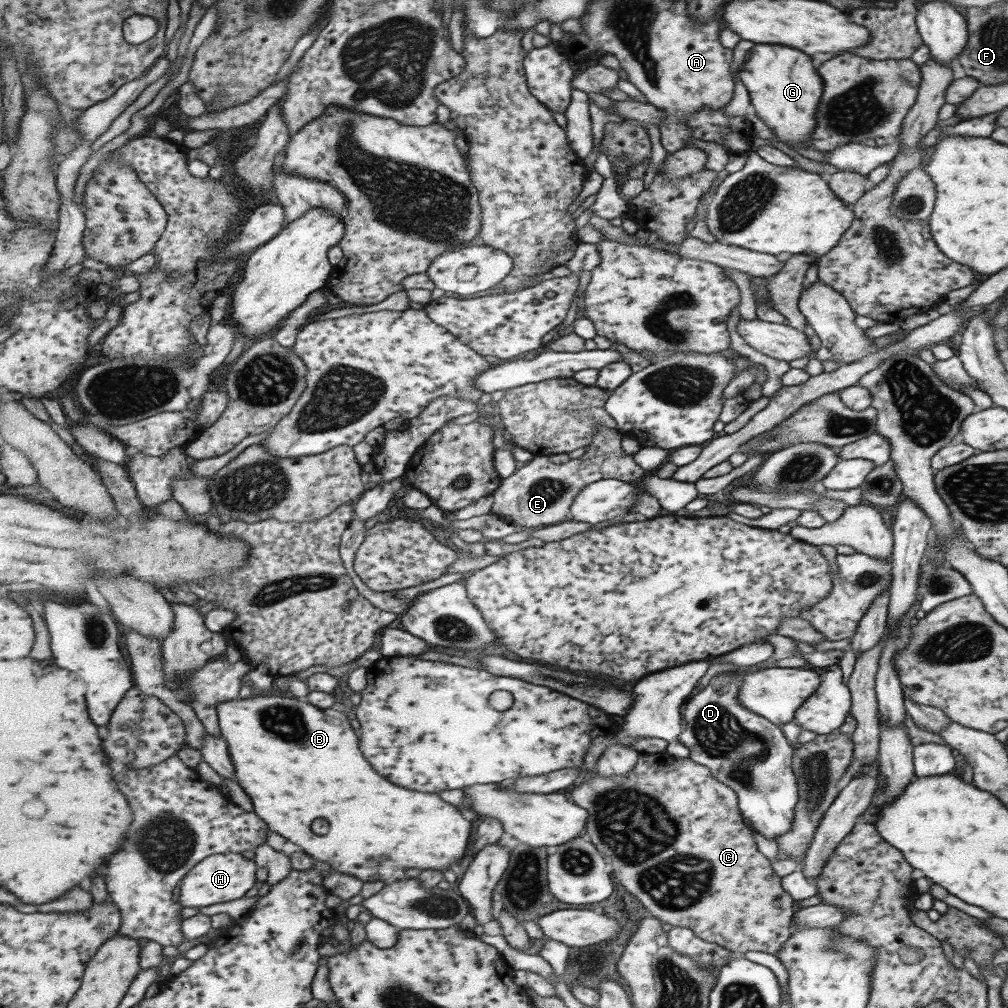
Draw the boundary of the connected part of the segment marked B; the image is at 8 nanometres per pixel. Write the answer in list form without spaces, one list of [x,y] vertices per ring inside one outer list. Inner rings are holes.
[[[262,693],[260,696],[253,695],[245,699],[237,698],[235,700],[223,701],[218,704],[216,708],[218,710],[218,717],[220,722],[221,736],[223,736],[228,742],[228,748],[231,750],[231,758],[233,758],[233,764],[235,764],[235,770],[237,770],[237,778],[241,782],[241,786],[245,788],[245,792],[251,796],[253,804],[255,804],[255,812],[259,816],[263,816],[263,820],[267,820],[267,824],[271,826],[270,830],[289,838],[291,843],[301,847],[307,855],[313,857],[315,860],[325,860],[325,862],[331,862],[337,858],[337,852],[343,848],[343,844],[351,842],[353,840],[353,848],[355,844],[361,846],[361,852],[367,852],[367,862],[363,864],[365,868],[355,868],[353,875],[359,880],[363,880],[364,883],[368,883],[369,880],[373,880],[375,872],[373,872],[373,866],[377,868],[377,862],[379,862],[379,868],[381,868],[381,878],[385,882],[393,882],[397,880],[403,880],[404,872],[415,874],[417,872],[437,870],[439,872],[445,872],[450,867],[450,864],[456,862],[460,864],[459,860],[465,856],[467,848],[469,848],[469,842],[471,842],[471,832],[473,832],[473,826],[467,818],[463,818],[459,814],[459,810],[445,802],[441,796],[437,794],[431,794],[431,792],[415,792],[415,790],[409,790],[409,788],[403,788],[403,786],[397,786],[393,784],[391,780],[387,780],[385,776],[381,776],[379,772],[375,772],[375,768],[369,764],[369,760],[363,756],[361,748],[359,748],[359,736],[357,732],[353,730],[351,722],[349,722],[349,716],[345,712],[337,712],[335,708],[322,709],[314,704],[307,704],[307,701],[299,700],[295,696],[277,696],[277,694]],[[317,818],[325,818],[329,820],[331,824],[331,834],[327,836],[319,836],[311,830],[311,824],[317,820]]]

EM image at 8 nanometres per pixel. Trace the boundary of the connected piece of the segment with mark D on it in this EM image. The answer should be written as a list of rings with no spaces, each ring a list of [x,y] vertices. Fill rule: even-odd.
[[[730,674],[715,675],[707,680],[705,688],[686,699],[681,712],[685,730],[679,733],[678,739],[689,749],[688,757],[693,762],[707,767],[717,782],[732,790],[742,821],[765,838],[777,840],[779,835],[791,828],[794,804],[798,801],[796,778],[790,767],[794,746],[787,742],[779,726],[740,705],[735,677]]]

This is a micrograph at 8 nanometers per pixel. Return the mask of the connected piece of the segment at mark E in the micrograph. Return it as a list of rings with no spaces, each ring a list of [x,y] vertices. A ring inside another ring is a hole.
[[[597,426],[585,453],[579,458],[561,464],[549,461],[548,456],[534,455],[511,476],[503,478],[501,486],[490,495],[493,498],[490,514],[511,524],[524,526],[525,530],[559,524],[568,518],[571,501],[579,490],[591,482],[601,479],[617,479],[626,483],[637,483],[647,474],[620,448],[621,435],[615,429]]]

